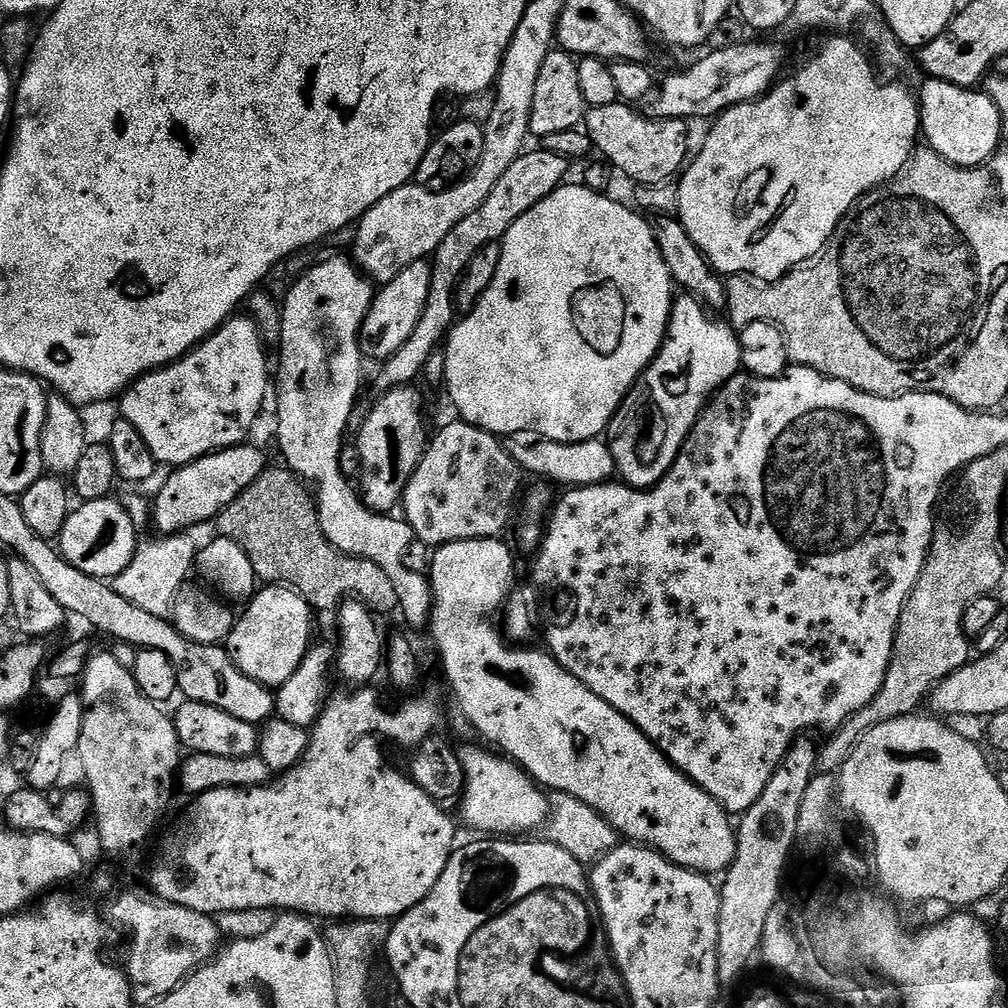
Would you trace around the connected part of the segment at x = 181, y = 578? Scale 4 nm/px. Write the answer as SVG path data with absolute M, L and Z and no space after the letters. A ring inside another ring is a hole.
M187 533L174 535L159 535L156 538L139 537L134 558L130 566L122 574L113 577L111 585L122 598L134 602L142 610L149 611L158 617L169 619L173 608L174 598L180 588L189 579L189 572L195 567L198 543Z

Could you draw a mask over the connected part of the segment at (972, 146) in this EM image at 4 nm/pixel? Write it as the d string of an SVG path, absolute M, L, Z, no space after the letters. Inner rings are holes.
M949 87L944 104L920 104L920 131L927 147L959 168L978 168L997 155L1000 144L1000 111L984 90Z

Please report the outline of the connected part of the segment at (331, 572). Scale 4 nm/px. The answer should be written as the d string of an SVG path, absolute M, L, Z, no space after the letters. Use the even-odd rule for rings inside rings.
M265 467L263 474L247 488L230 506L226 506L216 515L215 530L219 535L230 538L230 542L238 542L242 550L246 550L246 558L250 558L250 566L254 566L257 581L268 586L287 586L299 593L313 611L335 611L344 600L355 598L363 602L373 615L382 616L399 609L400 599L394 590L392 579L382 566L370 562L361 556L347 556L339 552L322 534L320 515L316 509L316 497L309 485L301 477L287 467Z

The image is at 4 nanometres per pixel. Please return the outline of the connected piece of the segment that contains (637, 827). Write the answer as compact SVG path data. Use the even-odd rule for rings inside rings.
M500 538L463 540L453 544L441 544L433 551L436 553L432 556L432 572L430 571L432 582L430 633L432 632L433 638L436 639L436 648L440 651L441 662L444 663L444 676L448 679L449 686L452 687L451 699L456 700L458 706L462 706L466 718L470 718L470 722L476 727L477 733L481 737L485 736L489 740L487 743L493 749L502 750L507 759L519 764L537 784L545 789L552 792L565 792L582 802L586 802L586 806L598 810L602 814L602 818L606 818L606 822L610 822L610 826L614 826L625 841L655 848L663 852L668 859L673 860L675 864L680 864L683 868L690 868L694 872L723 873L731 867L733 860L736 859L734 824L733 821L732 824L728 821L731 819L729 813L724 811L724 807L713 796L706 794L706 790L699 788L684 772L678 771L650 742L650 738L646 738L646 734L642 734L642 730L638 730L638 726L634 726L634 722L630 722L622 714L618 714L618 710L614 710L614 706L610 706L610 702L602 702L602 698L598 698L598 694L594 694L589 688L582 686L582 682L578 682L578 678L574 678L574 674L570 674L564 669L551 654L544 650L535 652L534 649L528 648L532 646L510 646L505 633L501 631L498 624L498 629L496 629L492 615L496 611L499 613L505 607L506 601L513 595L514 589L517 587L517 585L515 586L516 560L512 557L511 550L503 544L504 542Z

